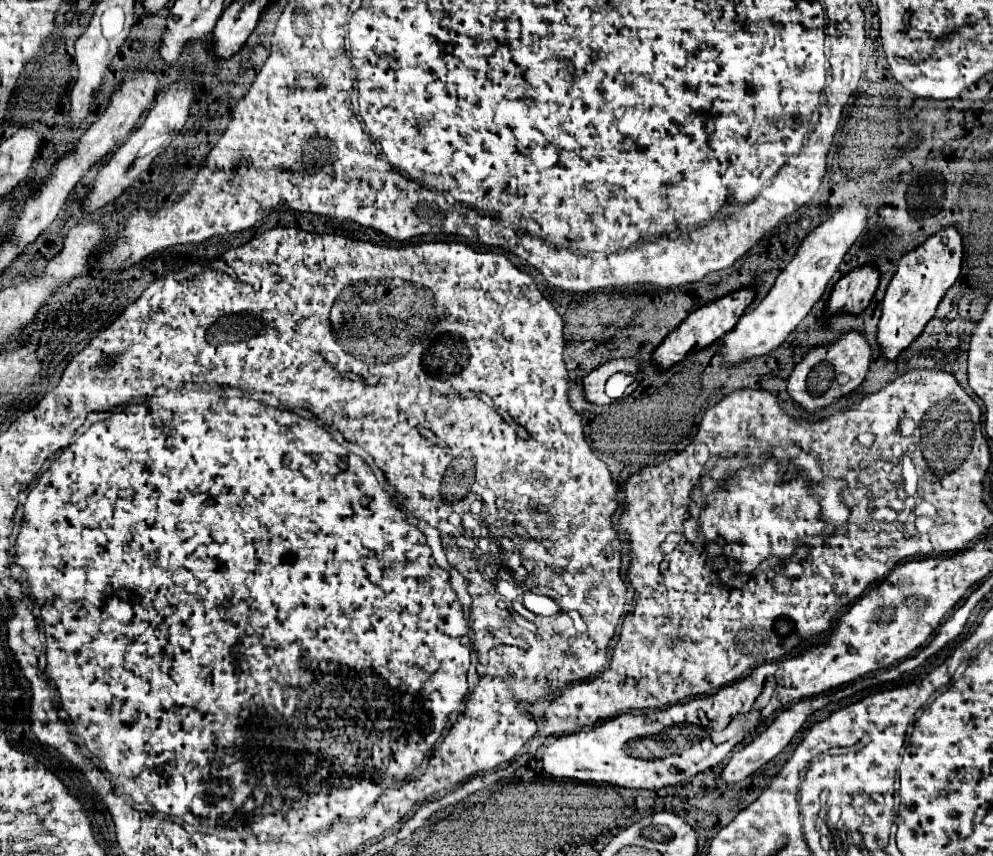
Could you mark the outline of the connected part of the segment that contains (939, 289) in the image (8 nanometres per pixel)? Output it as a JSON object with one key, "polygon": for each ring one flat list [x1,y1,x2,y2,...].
{"polygon":[[945,228,937,232,923,246,901,258,897,274,887,288,883,300,883,314,877,326,877,344,885,360,897,360,899,354,907,350,907,346,923,332,927,322,935,316,941,298,955,284,961,272,961,258,963,244,961,234,955,228]]}

